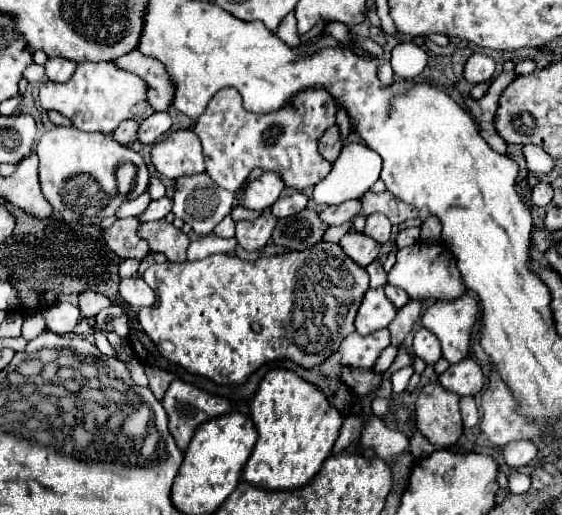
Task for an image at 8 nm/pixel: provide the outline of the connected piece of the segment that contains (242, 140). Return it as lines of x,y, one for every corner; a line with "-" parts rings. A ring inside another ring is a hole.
225,87
221,91
217,91
215,97
209,101
205,113
197,119
197,123
193,127
195,133
199,135
201,143
203,143
207,175
219,187
223,187
227,191
233,191
233,193
241,187
241,183
249,177
249,173
253,169
275,171
275,173
281,175
281,179
285,181
287,187
293,187
297,191
303,191
305,187
315,187
321,179
325,179
325,175
331,171
331,163
321,157
321,153
317,149
317,143
319,143
323,131
327,131
331,125
335,125
337,105
335,105
333,95
325,87
309,87
307,91
303,89
301,93
305,93
303,99
297,99
297,95
295,95
281,109
265,113
265,115
255,115
255,113
245,111
241,95
233,87

